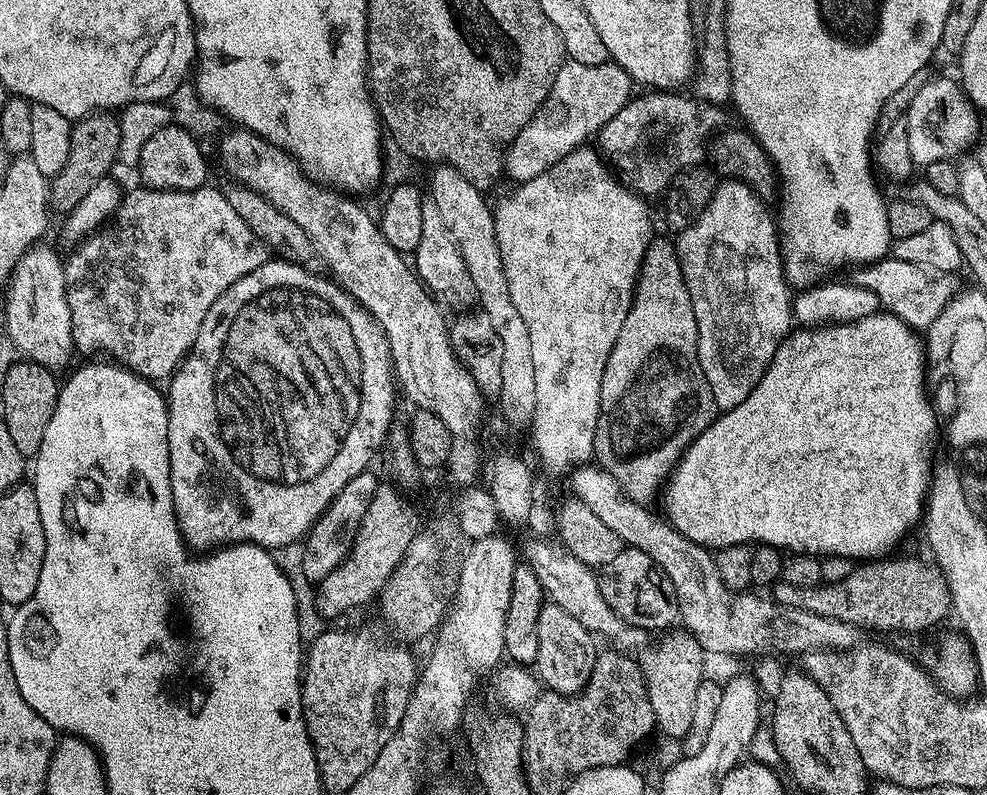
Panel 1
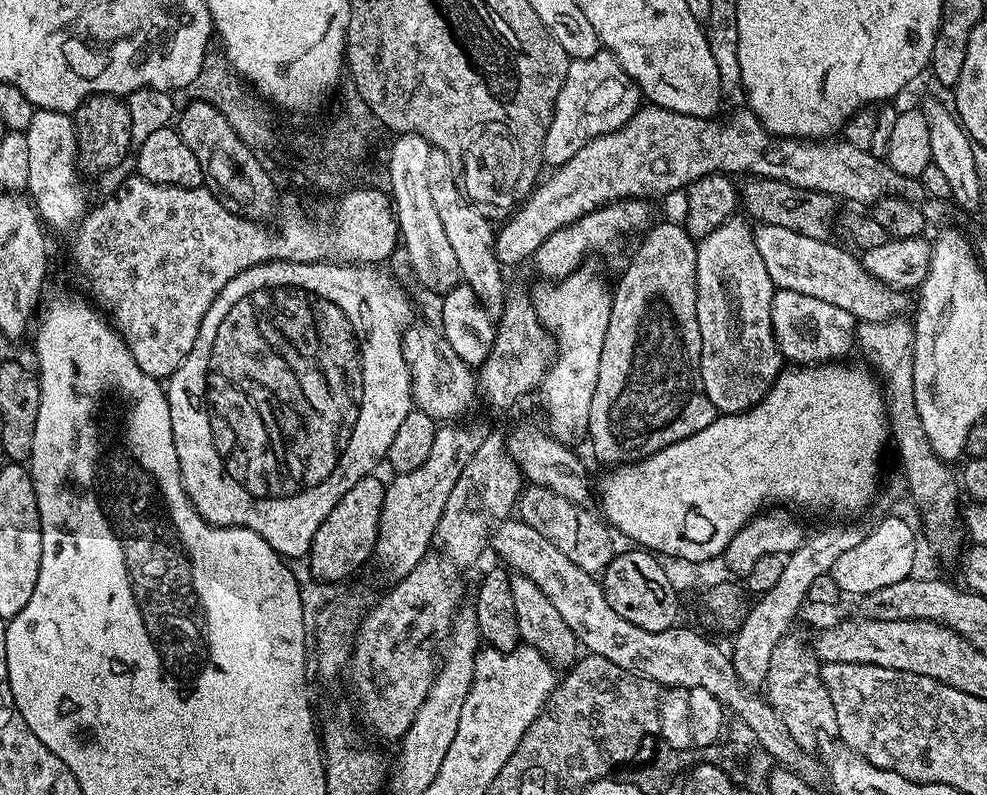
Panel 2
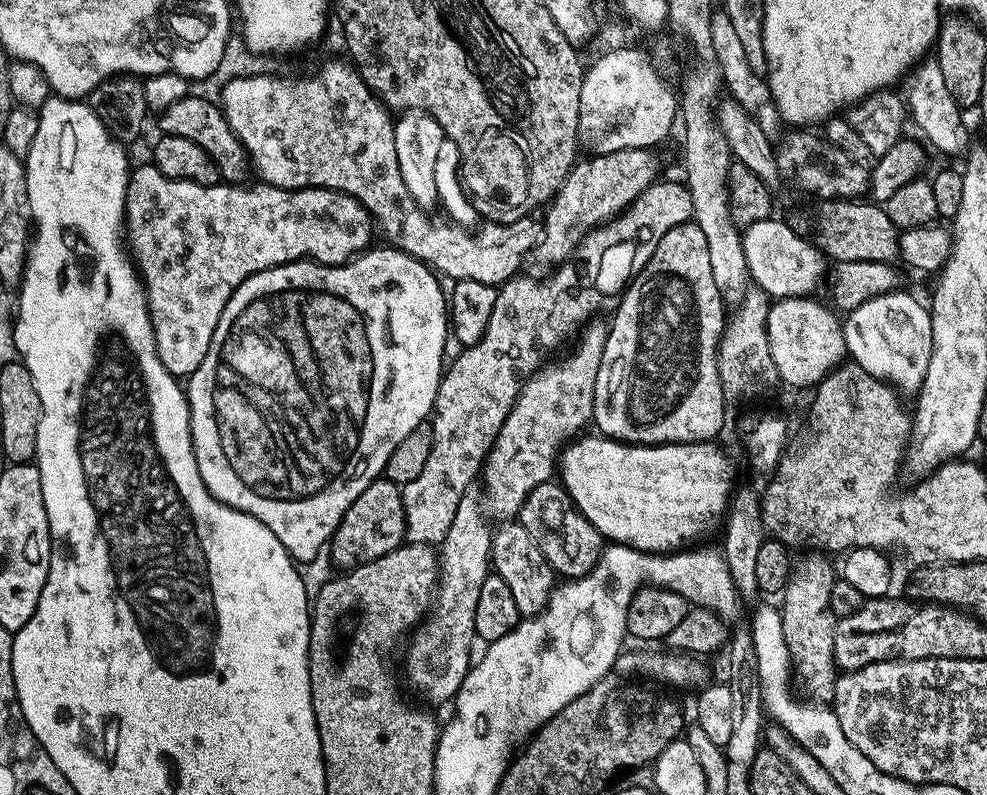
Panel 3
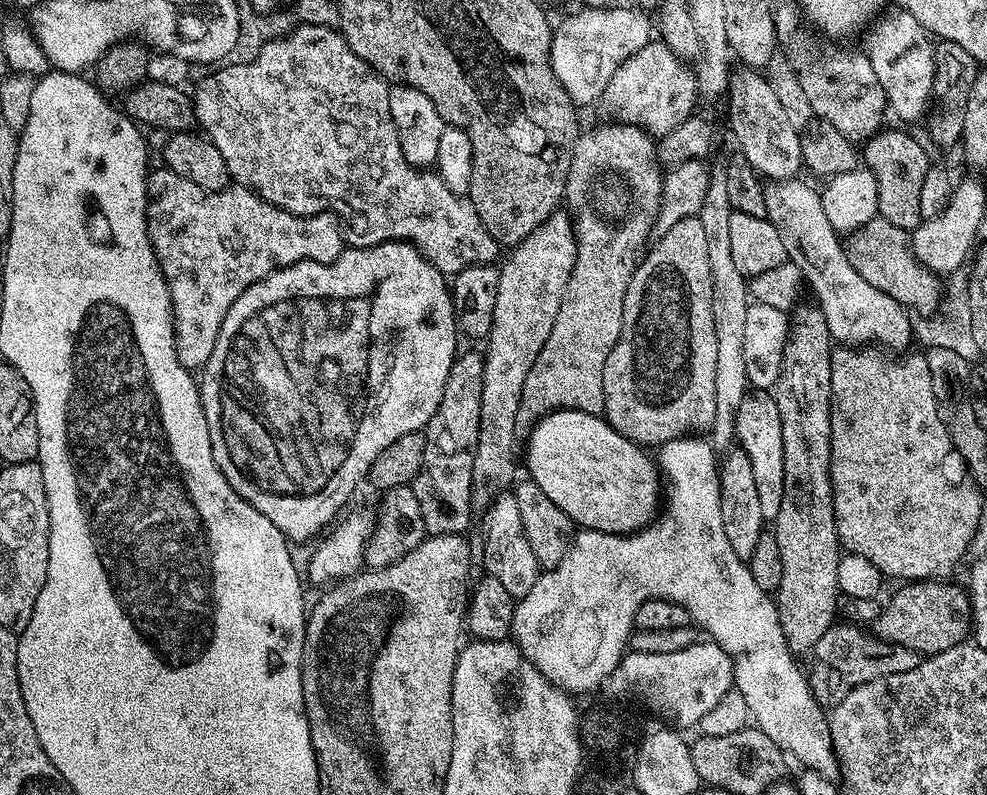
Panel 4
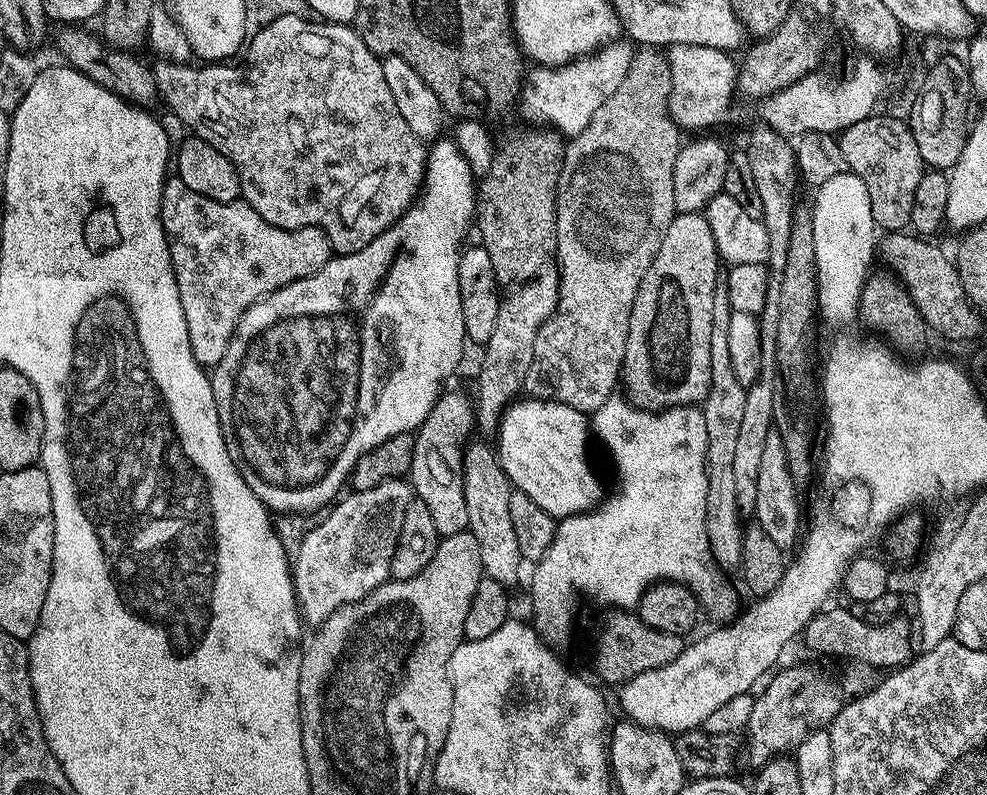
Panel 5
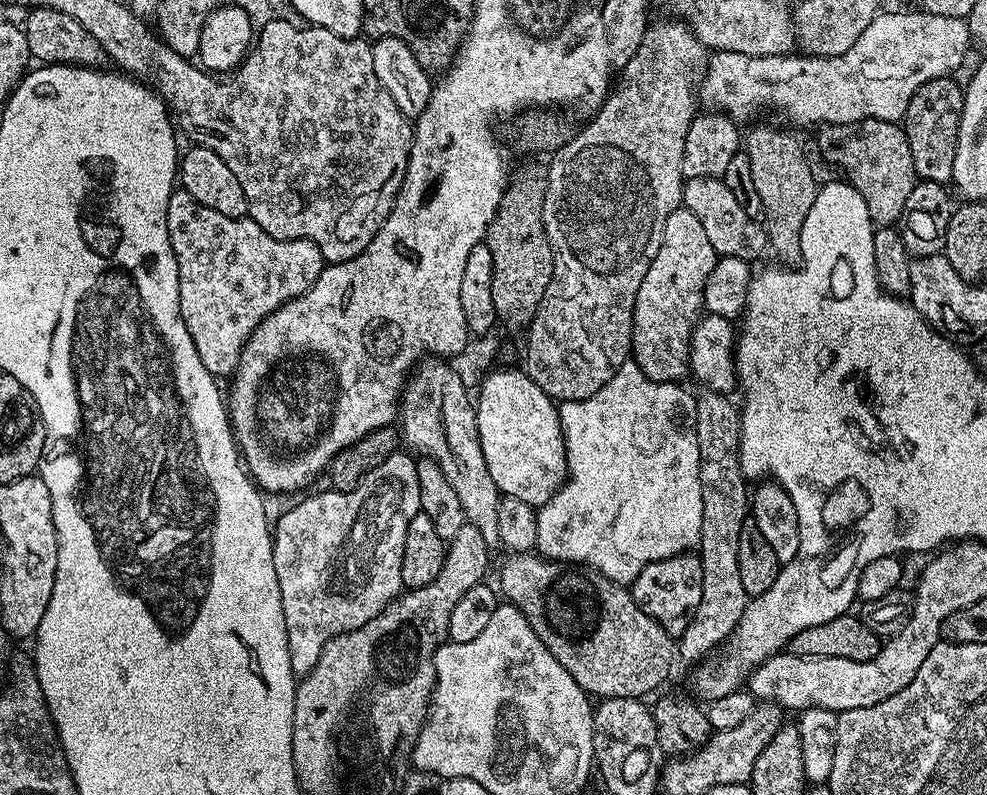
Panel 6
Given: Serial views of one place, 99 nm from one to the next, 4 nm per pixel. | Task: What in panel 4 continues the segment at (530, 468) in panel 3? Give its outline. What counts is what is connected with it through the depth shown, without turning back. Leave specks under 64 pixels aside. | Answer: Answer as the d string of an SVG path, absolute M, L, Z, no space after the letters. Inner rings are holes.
M607 123L589 132L588 129L581 131L572 151L564 200L567 211L574 217L576 261L564 291L558 318L554 322L554 330L550 330L550 338L546 338L542 354L538 354L534 366L530 366L530 374L526 374L526 386L522 386L522 402L518 406L516 419L517 429L520 430L531 429L537 420L557 412L559 408L576 408L595 416L603 413L602 370L606 370L606 358L610 358L610 350L622 334L628 283L636 273L638 257L649 245L648 236L653 235L653 228L657 224L665 175L656 155L657 141L637 124Z

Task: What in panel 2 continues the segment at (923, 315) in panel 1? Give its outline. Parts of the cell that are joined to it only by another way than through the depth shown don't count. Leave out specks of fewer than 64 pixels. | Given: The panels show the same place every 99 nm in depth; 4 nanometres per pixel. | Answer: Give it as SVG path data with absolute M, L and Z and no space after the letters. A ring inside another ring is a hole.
M760 224L755 233L756 245L777 289L794 290L822 298L824 302L834 302L860 322L891 320L905 315L909 293L877 280L864 268L859 255L839 248L831 239L806 238L806 234L798 234L798 230L766 224Z

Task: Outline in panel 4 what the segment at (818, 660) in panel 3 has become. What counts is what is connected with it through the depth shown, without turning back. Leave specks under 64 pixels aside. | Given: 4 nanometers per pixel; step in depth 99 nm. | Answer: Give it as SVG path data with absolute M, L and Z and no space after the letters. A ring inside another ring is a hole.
M819 307L800 308L790 324L784 362L774 385L782 422L782 451L785 454L785 485L782 506L774 521L774 535L782 554L782 582L778 589L780 625L793 653L811 653L812 647L832 627L838 616L838 562L842 549L836 539L836 511L832 505L832 387L830 362L834 341Z

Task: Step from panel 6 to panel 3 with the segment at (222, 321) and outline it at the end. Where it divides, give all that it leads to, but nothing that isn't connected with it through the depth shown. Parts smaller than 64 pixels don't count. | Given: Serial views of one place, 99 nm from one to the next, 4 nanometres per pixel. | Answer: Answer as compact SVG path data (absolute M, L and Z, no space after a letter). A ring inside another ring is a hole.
M145 162L131 169L126 190L126 206L124 207L124 230L126 233L126 247L139 271L144 285L144 295L148 297L148 313L152 319L152 329L156 339L158 358L162 358L162 366L170 370L170 374L177 378L187 378L206 358L206 350L210 350L210 338L214 338L214 326L218 326L218 318L222 318L222 310L226 310L226 302L230 302L230 294L246 282L248 276L258 274L267 268L279 264L292 264L296 260L305 258L315 260L317 264L347 264L354 256L359 256L373 243L374 225L367 210L356 201L353 196L341 192L332 192L329 188L279 188L263 182L255 182L249 188L240 182L221 182L202 187L198 182L189 180L172 180L162 175L151 162Z

